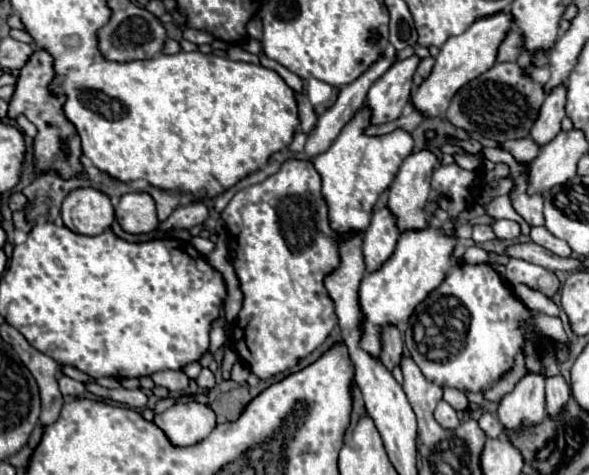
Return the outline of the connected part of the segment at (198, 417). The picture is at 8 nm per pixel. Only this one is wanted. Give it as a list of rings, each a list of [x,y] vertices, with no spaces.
[[[177,403],[153,419],[173,445],[187,447],[203,441],[217,425],[217,415],[203,403]]]

